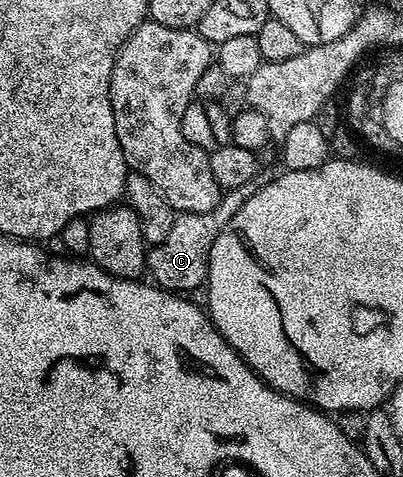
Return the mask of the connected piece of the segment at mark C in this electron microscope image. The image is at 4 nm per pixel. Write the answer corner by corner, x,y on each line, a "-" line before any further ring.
268,169
261,170
255,179
246,181
246,185
225,190
214,209
206,213
177,214
174,225
170,225
170,233
166,233
166,239
147,252
146,271
149,276
152,274
151,282
173,293
192,293
188,291
195,287
203,288
208,278
210,249
218,233
222,233
230,217
234,217
234,213
238,213
238,209
242,209
242,205
246,205
246,201
250,201
250,197
254,197
254,193
258,193
258,189
265,187
273,177
273,172
268,172

